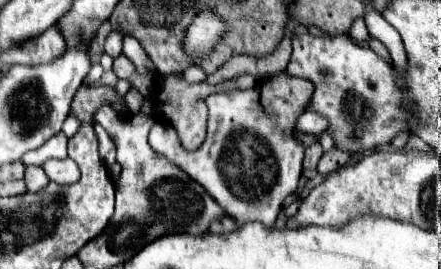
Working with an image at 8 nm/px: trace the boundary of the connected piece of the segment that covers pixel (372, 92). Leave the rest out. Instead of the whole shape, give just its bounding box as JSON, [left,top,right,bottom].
[286,33,410,153]

